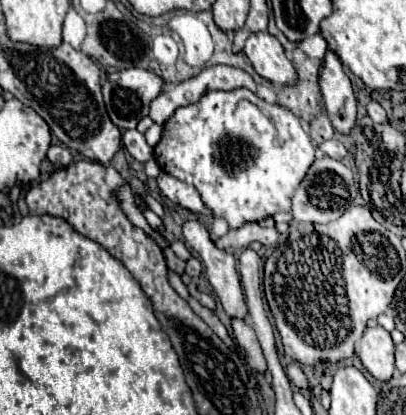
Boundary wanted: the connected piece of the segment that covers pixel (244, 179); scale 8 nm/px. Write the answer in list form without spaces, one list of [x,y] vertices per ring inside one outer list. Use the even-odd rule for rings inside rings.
[[[235,89],[229,93],[209,91],[201,97],[201,101],[179,107],[175,115],[163,125],[163,135],[161,141],[155,145],[153,155],[165,173],[193,185],[203,203],[213,209],[215,217],[223,217],[229,227],[237,229],[245,223],[273,217],[279,211],[291,211],[293,191],[315,161],[315,145],[311,143],[311,137],[303,129],[297,115],[281,105],[265,103],[249,89]],[[241,139],[255,139],[255,149],[243,147]]]

